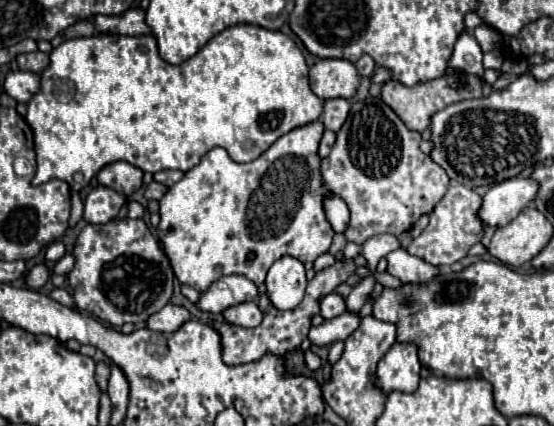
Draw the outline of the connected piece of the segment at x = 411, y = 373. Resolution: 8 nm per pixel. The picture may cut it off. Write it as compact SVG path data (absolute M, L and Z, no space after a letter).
M395 343L379 361L375 387L385 395L393 391L413 393L419 385L419 371L417 347L411 343Z

